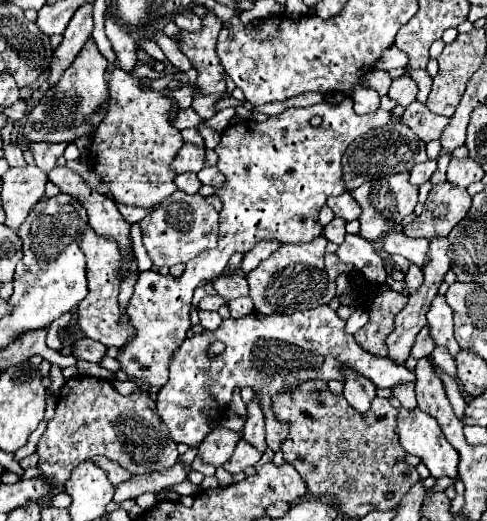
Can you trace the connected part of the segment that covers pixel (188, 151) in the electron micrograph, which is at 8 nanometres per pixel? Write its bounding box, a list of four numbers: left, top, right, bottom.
[172,142,206,174]

